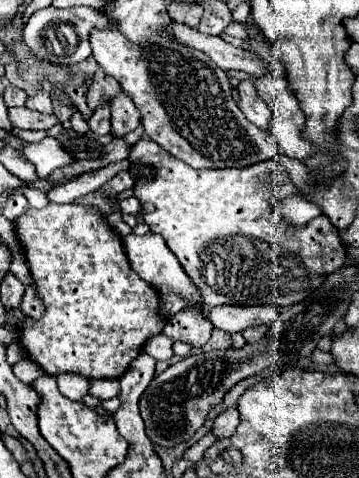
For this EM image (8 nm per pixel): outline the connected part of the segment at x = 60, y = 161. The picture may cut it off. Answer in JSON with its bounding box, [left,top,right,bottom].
[19,136,77,180]

